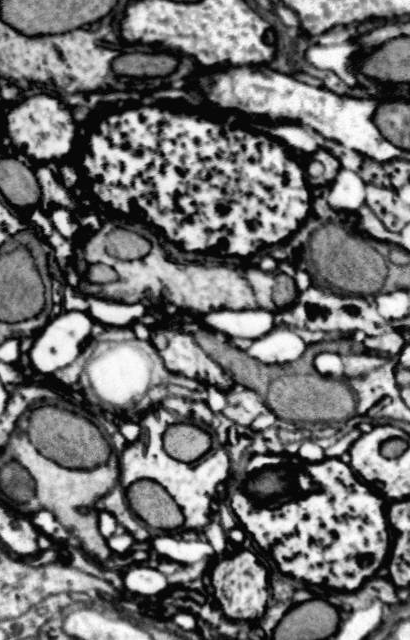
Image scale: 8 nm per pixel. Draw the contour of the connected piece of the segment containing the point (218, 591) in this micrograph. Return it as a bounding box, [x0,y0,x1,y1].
[212,550,268,622]

